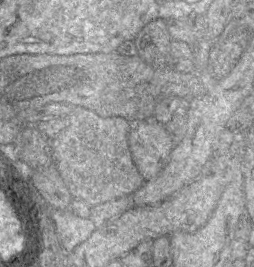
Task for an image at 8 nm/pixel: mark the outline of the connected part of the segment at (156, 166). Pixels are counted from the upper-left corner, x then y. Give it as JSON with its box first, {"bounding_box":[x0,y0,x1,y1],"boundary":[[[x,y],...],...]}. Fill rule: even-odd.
{"bounding_box":[128,120,176,181],"boundary":[[[155,120],[132,123],[128,141],[133,160],[145,181],[158,176],[176,146],[166,127]]]}

